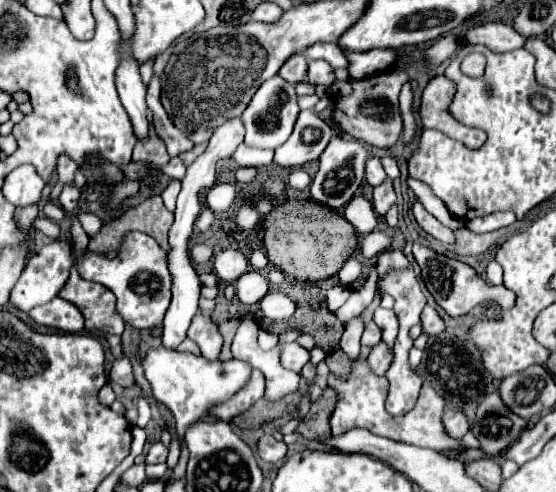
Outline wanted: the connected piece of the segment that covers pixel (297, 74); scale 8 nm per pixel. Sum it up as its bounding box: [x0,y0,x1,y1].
[277,55,307,83]

